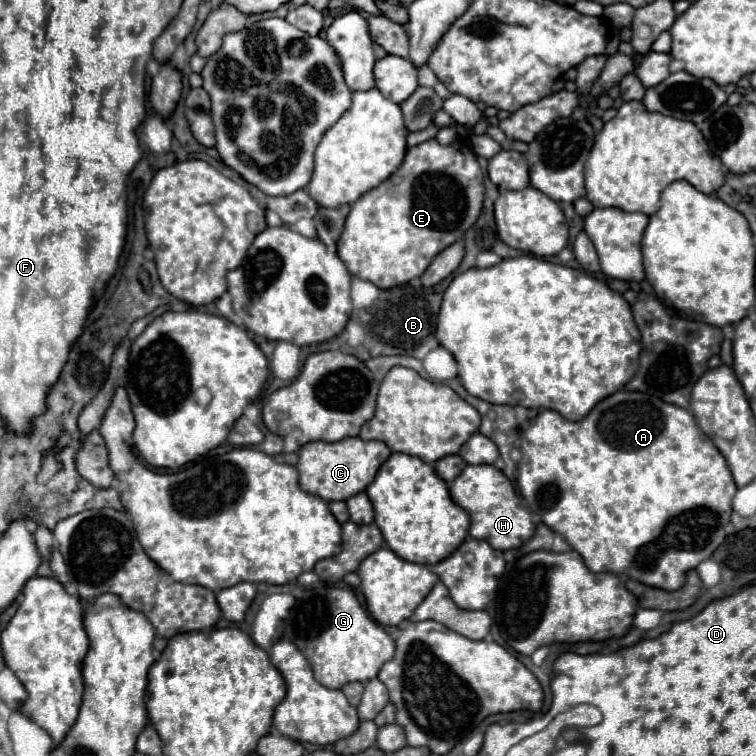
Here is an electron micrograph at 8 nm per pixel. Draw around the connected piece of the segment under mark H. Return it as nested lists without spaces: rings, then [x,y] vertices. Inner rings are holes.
[[[491,464],[467,466],[451,484],[453,500],[471,514],[471,530],[469,534],[479,540],[487,540],[495,550],[511,550],[519,548],[535,534],[535,524],[531,520],[529,510],[521,504],[519,494],[511,480]]]

